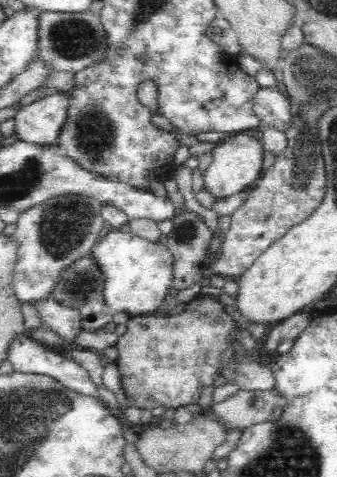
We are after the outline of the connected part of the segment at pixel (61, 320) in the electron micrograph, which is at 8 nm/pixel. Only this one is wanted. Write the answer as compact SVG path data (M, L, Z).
M51 296L31 302L36 312L39 313L42 325L50 327L62 339L73 342L81 332L81 317L77 310L62 306Z

